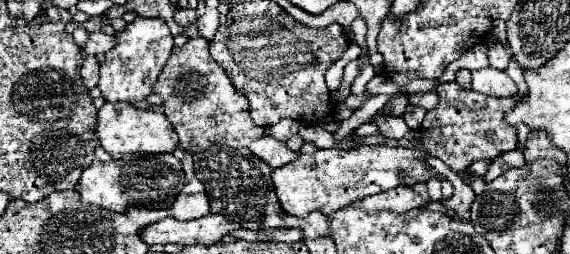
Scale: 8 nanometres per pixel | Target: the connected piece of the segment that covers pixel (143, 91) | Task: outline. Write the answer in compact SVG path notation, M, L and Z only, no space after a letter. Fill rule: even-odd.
M136 17L124 31L116 33L116 47L106 53L106 61L100 67L100 91L106 101L144 101L152 93L152 85L164 69L170 51L174 47L172 35L164 19Z

